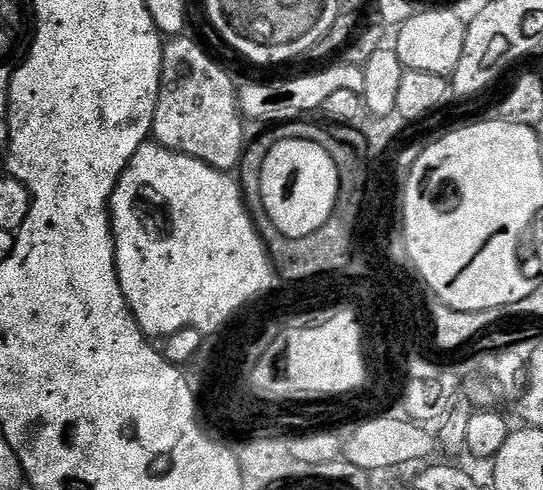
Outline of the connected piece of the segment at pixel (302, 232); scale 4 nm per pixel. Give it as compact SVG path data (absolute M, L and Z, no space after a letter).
M277 142L265 157L265 166L261 166L257 196L261 204L263 200L262 211L273 218L273 226L277 226L281 234L298 240L305 238L325 226L329 214L333 214L341 191L339 176L340 168L317 142Z

